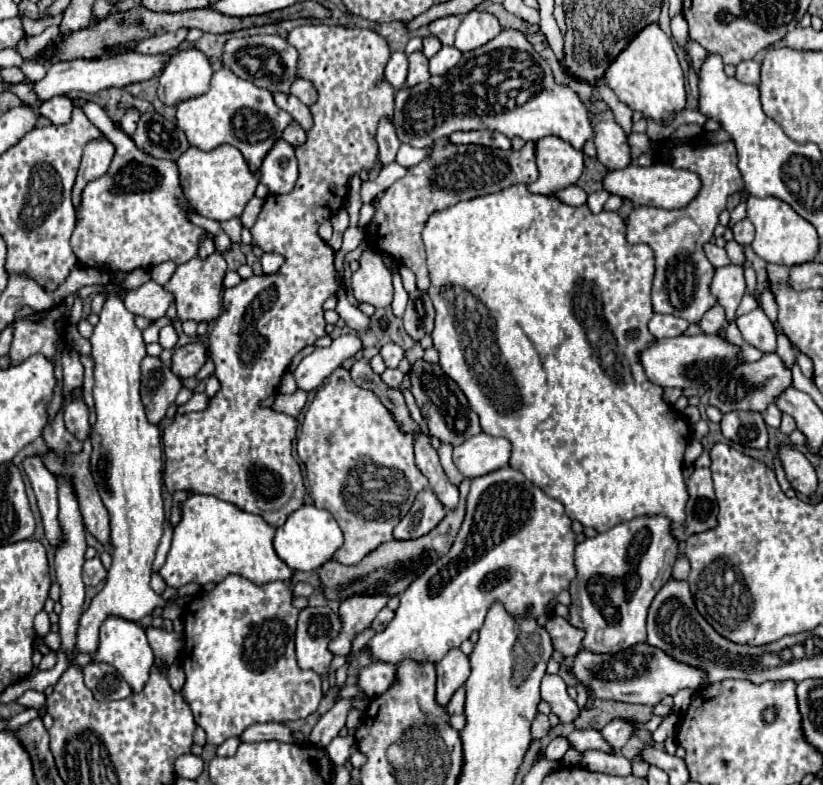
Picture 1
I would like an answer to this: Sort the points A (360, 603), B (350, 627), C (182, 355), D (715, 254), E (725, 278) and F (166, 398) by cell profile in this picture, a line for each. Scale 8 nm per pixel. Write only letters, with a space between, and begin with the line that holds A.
A B
C
D
E
F

